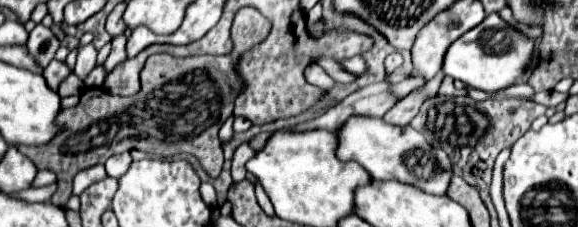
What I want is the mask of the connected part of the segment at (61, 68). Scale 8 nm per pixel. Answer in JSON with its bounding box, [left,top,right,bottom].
[43,60,71,88]

